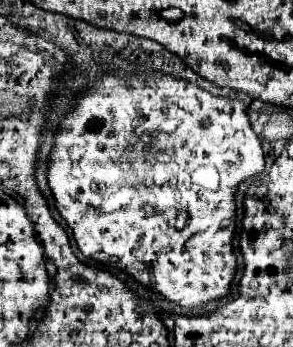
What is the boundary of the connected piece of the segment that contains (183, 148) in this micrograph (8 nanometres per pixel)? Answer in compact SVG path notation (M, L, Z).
M104 75L90 83L90 95L78 101L76 113L64 117L60 121L60 135L56 141L56 149L52 153L52 161L48 165L48 185L54 195L56 207L60 215L70 225L74 239L80 251L98 263L106 263L112 267L122 269L124 273L132 275L136 281L150 285L158 293L162 293L168 301L174 301L182 309L194 309L204 305L206 301L218 299L228 293L230 281L236 273L236 257L232 253L232 235L234 235L234 193L236 187L258 173L264 171L264 153L260 147L258 135L252 131L248 123L246 109L240 101L232 97L212 95L206 89L176 79L172 75L154 75L154 77L138 77L138 75Z

